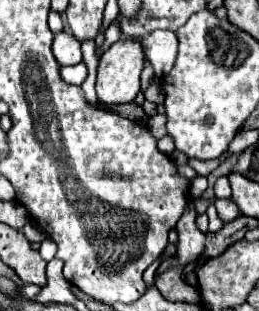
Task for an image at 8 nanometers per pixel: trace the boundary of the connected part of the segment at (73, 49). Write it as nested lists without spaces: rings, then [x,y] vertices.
[[[62,31],[62,33],[58,33],[58,35],[54,37],[52,53],[54,53],[54,59],[58,59],[58,65],[60,65],[60,67],[82,63],[80,41],[78,41],[78,39],[74,39],[72,35],[64,33],[64,31]]]

